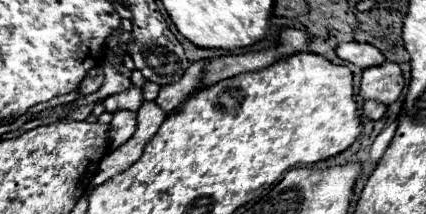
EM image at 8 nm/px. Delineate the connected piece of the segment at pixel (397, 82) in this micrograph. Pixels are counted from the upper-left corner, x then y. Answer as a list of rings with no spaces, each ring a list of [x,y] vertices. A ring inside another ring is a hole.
[[[385,60],[379,66],[363,70],[361,96],[365,100],[379,100],[383,104],[393,104],[403,92],[405,80],[399,64]]]

